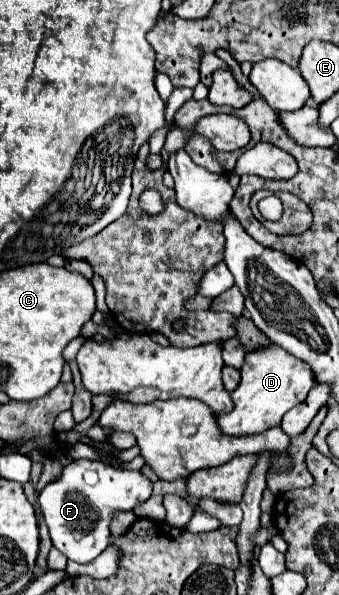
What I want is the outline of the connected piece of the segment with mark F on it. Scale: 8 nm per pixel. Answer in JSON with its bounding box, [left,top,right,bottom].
[38,459,152,563]

